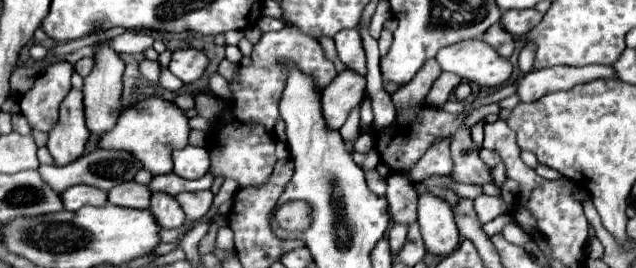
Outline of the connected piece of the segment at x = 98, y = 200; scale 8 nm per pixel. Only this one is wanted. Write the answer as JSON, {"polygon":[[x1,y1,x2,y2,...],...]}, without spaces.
{"polygon":[[79,184,79,186,73,186,73,188,65,190,61,194,61,198,63,198,65,210,71,210,71,212,75,212,83,206,105,206,109,202,105,190,85,186,85,184]]}

